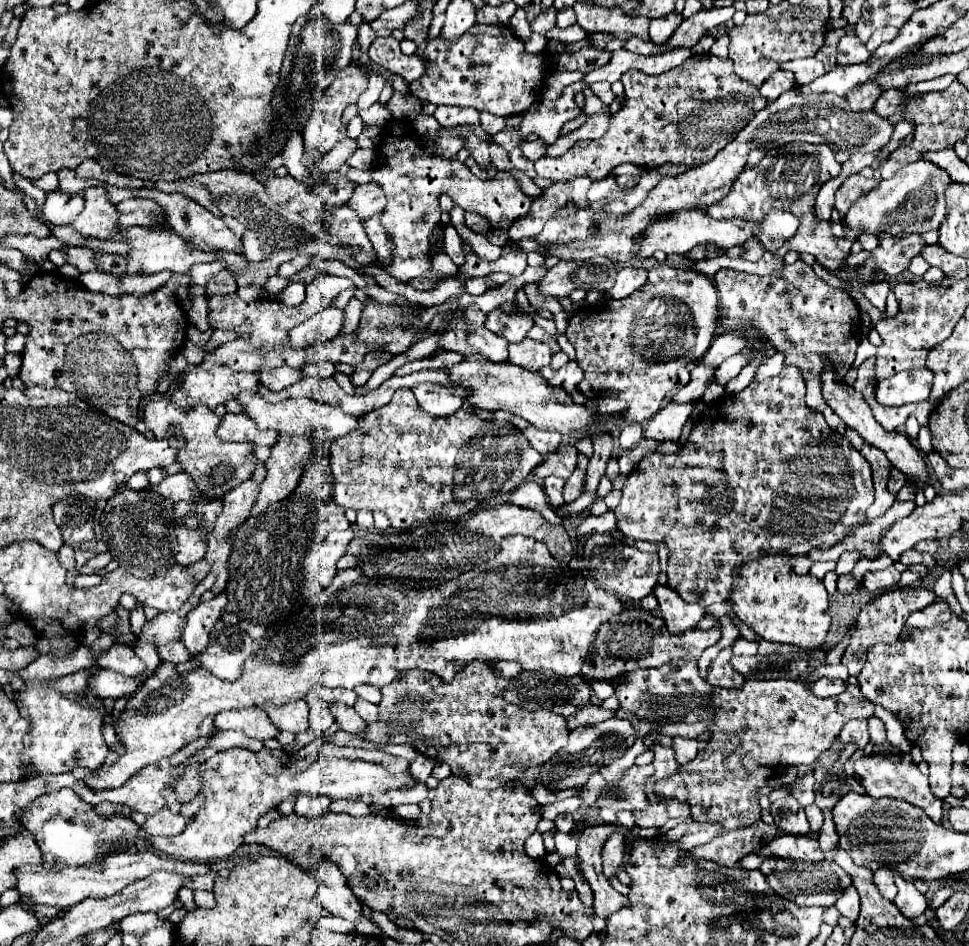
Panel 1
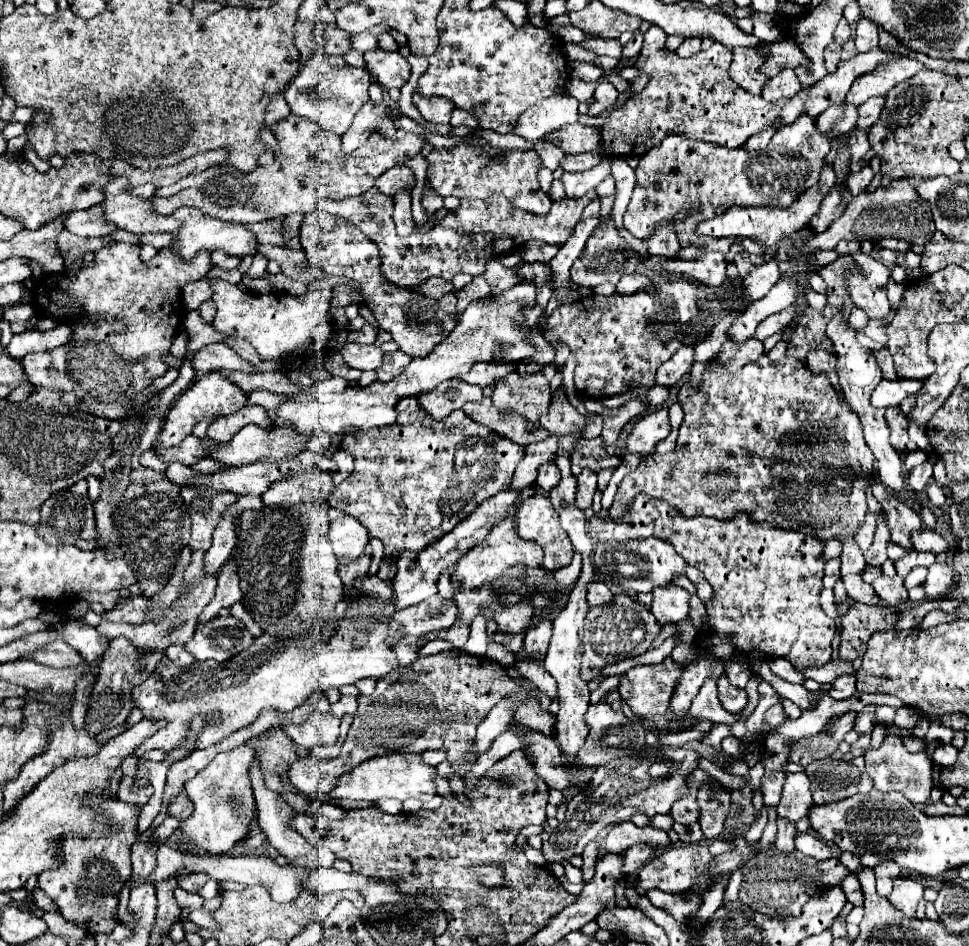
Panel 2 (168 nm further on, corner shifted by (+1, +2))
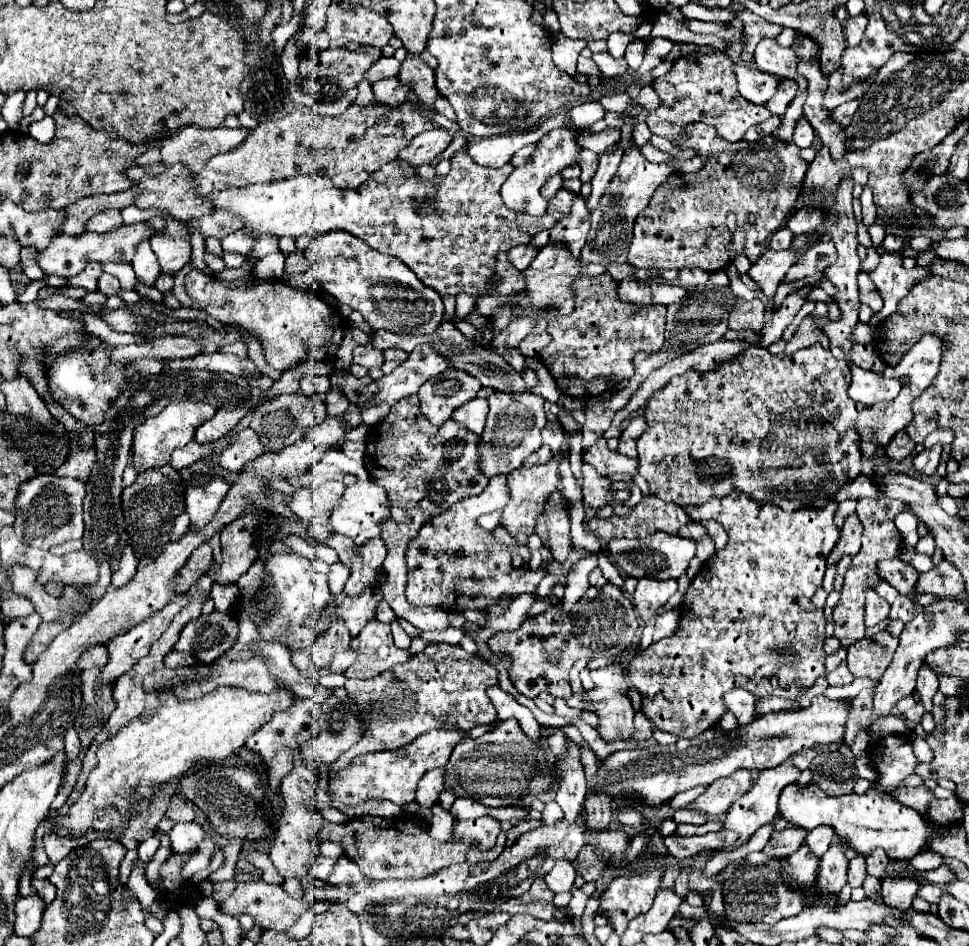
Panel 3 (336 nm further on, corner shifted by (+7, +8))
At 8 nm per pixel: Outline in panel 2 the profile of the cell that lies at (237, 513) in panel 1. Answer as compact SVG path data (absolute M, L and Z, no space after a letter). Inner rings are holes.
M224 514L220 524L214 530L212 546L204 554L204 570L206 570L206 574L214 576L214 574L220 572L220 566L230 558L234 544L236 544L236 526L232 524L230 514Z

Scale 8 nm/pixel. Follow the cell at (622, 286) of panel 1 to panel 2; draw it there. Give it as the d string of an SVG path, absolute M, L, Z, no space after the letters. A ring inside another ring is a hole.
M628 274L622 276L616 285L616 293L620 295L636 294L638 292L638 274Z

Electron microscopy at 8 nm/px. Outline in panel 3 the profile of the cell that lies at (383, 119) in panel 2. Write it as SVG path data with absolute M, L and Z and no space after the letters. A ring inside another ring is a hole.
M388 78L388 80L380 80L372 86L372 94L374 94L374 104L378 106L398 106L400 102L404 102L406 94L410 92L408 86L404 86L398 78Z

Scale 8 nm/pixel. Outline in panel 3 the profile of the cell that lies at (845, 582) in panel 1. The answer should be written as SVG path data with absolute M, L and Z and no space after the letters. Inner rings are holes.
M900 558L882 560L882 562L878 562L878 576L882 576L886 582L890 582L902 594L906 594L906 596L914 594L914 584L916 584L918 572L912 564L906 564Z

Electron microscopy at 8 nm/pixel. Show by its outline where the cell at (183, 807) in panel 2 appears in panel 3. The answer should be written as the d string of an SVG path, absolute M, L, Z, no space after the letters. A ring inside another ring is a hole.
M174 794L170 808L166 810L164 818L162 818L160 824L158 824L158 830L166 834L174 824L178 824L178 822L190 822L190 820L194 820L194 810L192 810L192 806L186 804L186 798L184 798L184 796Z

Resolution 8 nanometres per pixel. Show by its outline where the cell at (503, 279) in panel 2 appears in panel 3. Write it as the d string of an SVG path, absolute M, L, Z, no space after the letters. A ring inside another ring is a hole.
M516 246L514 250L508 250L510 262L518 270L524 270L534 260L534 254L538 254L538 250L532 246Z

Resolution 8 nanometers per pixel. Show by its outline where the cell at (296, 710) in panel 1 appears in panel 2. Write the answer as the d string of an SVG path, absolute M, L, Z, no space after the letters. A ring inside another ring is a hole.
M314 714L304 724L284 724L282 730L298 746L334 746L340 734L340 718L332 714Z

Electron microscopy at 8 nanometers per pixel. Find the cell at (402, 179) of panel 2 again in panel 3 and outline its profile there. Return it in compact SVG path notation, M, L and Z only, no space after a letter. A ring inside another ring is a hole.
M436 128L432 132L420 134L416 140L412 140L412 144L406 146L398 154L396 160L410 162L414 168L420 168L422 164L430 164L440 152L444 152L450 142L452 142L452 136L448 132Z

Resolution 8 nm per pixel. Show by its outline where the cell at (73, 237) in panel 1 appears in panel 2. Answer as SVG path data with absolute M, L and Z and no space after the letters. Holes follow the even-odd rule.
M115 230L111 232L108 236L112 238L114 242L124 242L131 244L138 244L139 239L141 237L140 234L133 234L122 230Z

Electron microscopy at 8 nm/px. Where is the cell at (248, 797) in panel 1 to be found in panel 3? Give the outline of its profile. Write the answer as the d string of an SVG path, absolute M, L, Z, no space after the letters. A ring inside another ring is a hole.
M432 730L418 736L406 748L388 750L388 752L370 752L368 756L358 756L346 770L330 776L330 784L328 784L330 800L342 804L356 804L364 798L386 798L398 806L404 806L406 802L414 800L416 784L420 782L420 778L428 770L444 766L446 758L450 758L454 746L462 740L462 736L464 736L462 732Z

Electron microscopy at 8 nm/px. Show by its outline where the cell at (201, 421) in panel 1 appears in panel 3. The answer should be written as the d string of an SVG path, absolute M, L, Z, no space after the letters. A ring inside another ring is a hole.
M282 394L280 398L268 400L254 410L250 428L258 434L260 442L264 444L264 452L278 452L304 438L312 430L312 426L320 424L324 418L326 418L326 406L320 398L308 398L304 394L290 394L290 396Z

